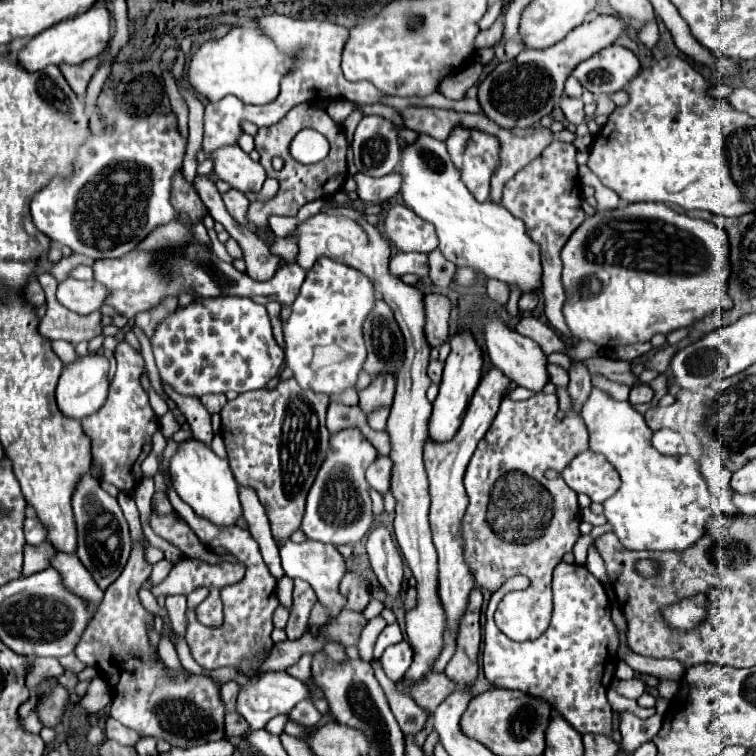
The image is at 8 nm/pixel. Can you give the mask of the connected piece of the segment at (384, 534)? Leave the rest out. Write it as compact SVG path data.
M380 522L366 538L366 550L370 556L370 566L384 588L392 598L402 596L404 592L404 564L396 542L390 536L390 530Z

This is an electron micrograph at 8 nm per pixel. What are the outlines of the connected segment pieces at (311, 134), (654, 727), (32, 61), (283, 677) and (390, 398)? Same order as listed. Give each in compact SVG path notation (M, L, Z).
M300 130L290 144L290 154L300 164L318 164L328 156L328 152L328 140L314 130Z
M622 712L622 720L620 720L620 732L622 732L620 752L622 754L634 754L634 750L638 746L642 746L644 742L654 740L654 736L660 730L660 724L662 724L660 714L654 714L648 720L640 720L634 714Z
M96 4L88 12L82 12L82 14L74 16L72 20L62 20L60 24L40 32L40 36L32 38L26 44L26 48L20 50L18 60L30 72L46 68L48 64L62 64L62 62L80 64L88 58L100 56L106 50L106 46L110 42L110 32L112 32L112 12L106 6Z
M266 672L262 674L258 680L254 680L248 686L240 686L240 694L238 694L238 714L244 716L244 720L248 720L250 732L252 730L260 730L266 726L266 722L278 714L290 714L290 710L306 700L310 696L308 688L304 682L300 682L298 678L288 676L286 672Z
M376 376L366 390L360 390L360 408L364 414L370 414L380 408L390 408L394 402L396 380L392 376Z

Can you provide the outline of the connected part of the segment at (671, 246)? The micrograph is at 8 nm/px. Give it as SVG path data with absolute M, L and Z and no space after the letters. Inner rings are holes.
M642 202L642 204L626 204L626 206L620 206L620 208L614 208L614 210L598 210L594 216L588 216L570 236L570 240L562 248L562 264L564 264L562 286L564 286L564 292L566 292L566 302L564 302L562 314L564 314L566 326L568 326L568 330L574 338L590 340L603 349L614 349L620 344L648 342L656 332L668 334L672 330L692 326L696 320L700 320L702 316L706 316L714 310L732 308L732 300L730 300L728 288L726 288L726 282L728 282L728 236L726 236L726 232L720 226L716 226L714 222L692 218L688 214L672 210L666 204Z

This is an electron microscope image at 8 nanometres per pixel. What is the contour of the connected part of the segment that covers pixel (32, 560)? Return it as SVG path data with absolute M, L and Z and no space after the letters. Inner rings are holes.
M42 542L40 546L24 546L24 572L22 576L30 576L32 572L40 572L48 568L48 552L54 552L52 546Z

